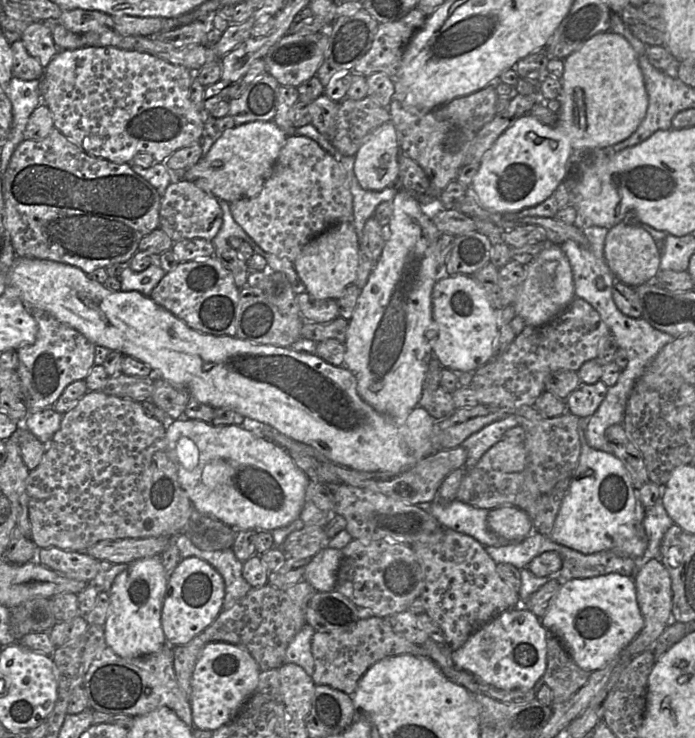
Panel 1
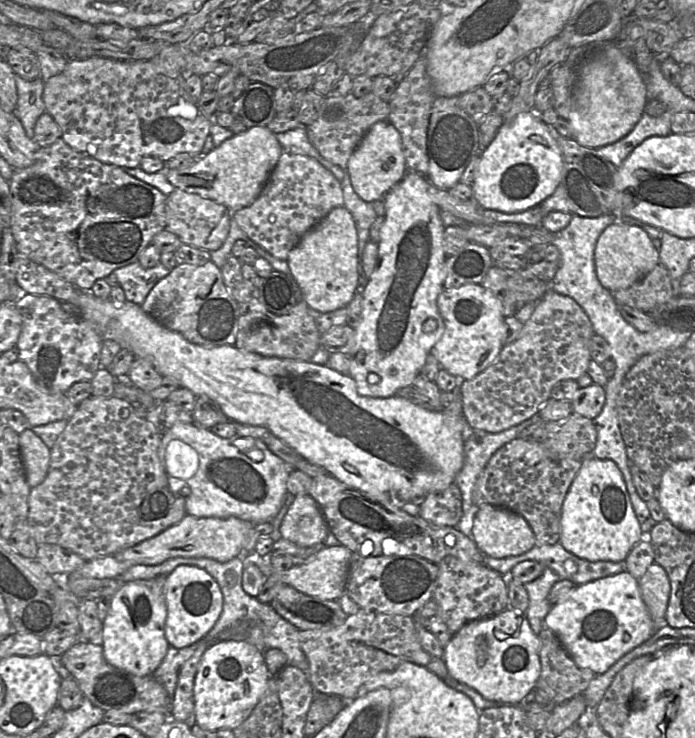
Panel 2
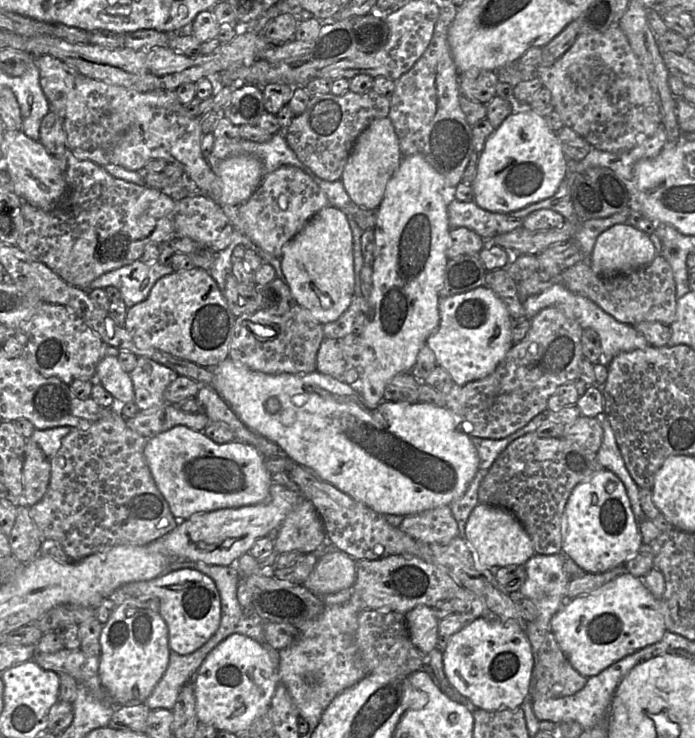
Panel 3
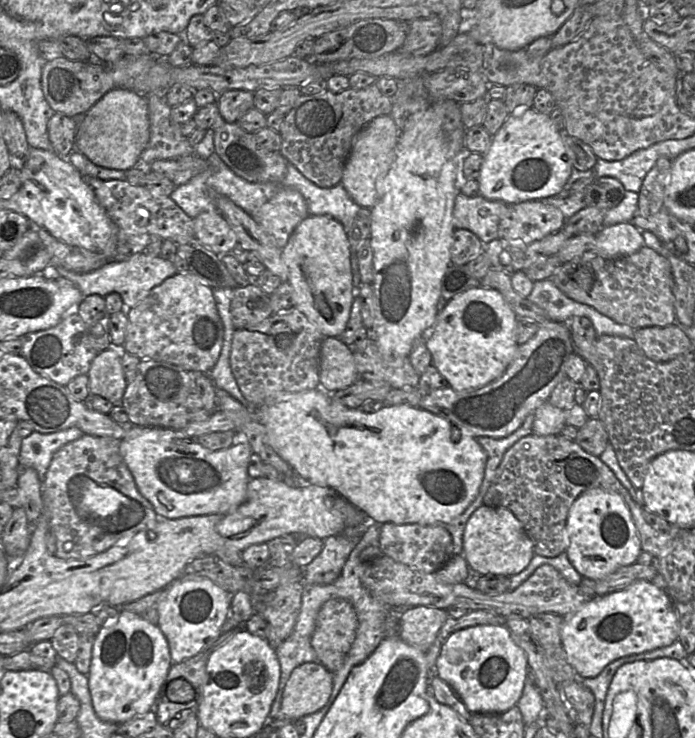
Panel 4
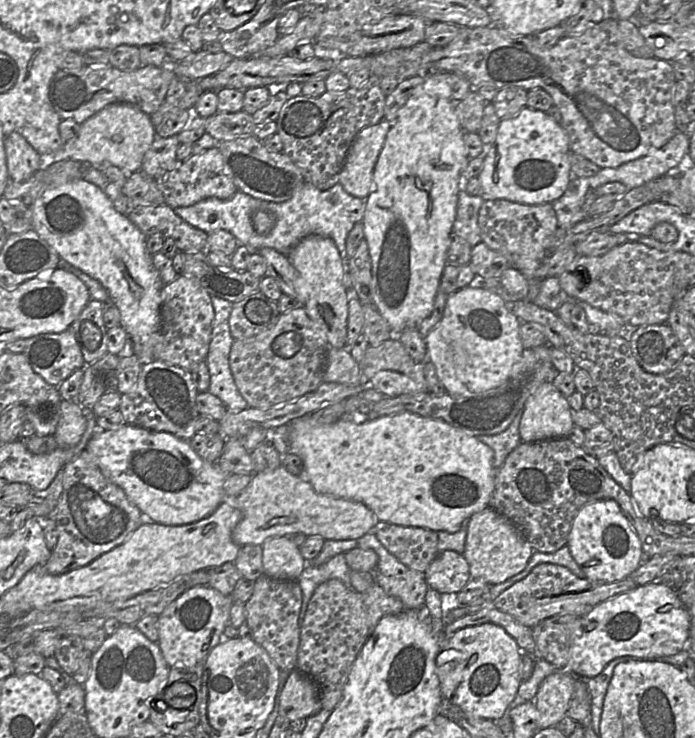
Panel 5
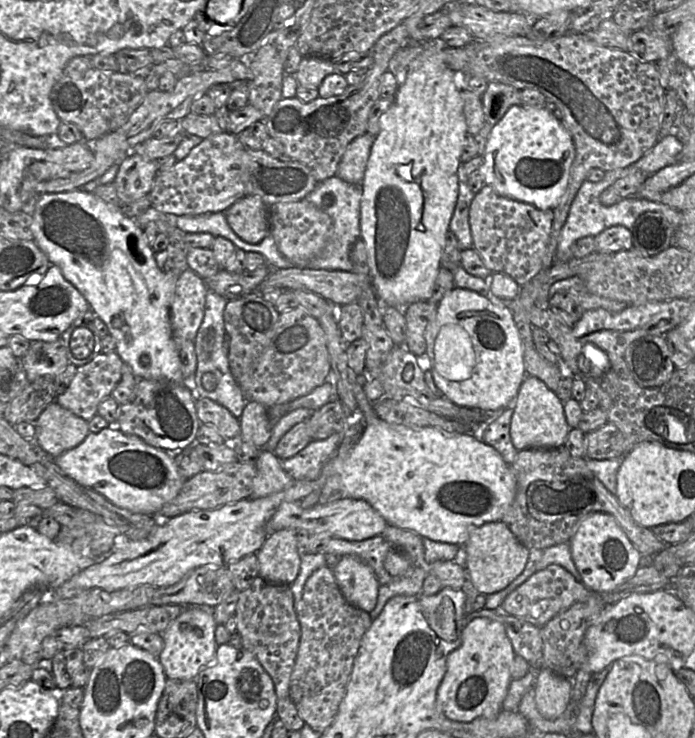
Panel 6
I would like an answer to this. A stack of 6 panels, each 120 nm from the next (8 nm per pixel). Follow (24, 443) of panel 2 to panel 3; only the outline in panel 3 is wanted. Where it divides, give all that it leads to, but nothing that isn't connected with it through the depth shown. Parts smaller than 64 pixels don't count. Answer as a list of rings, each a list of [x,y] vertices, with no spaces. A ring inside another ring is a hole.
[[[26,439],[22,470],[22,504],[31,507],[45,495],[50,481],[50,460],[36,442]]]

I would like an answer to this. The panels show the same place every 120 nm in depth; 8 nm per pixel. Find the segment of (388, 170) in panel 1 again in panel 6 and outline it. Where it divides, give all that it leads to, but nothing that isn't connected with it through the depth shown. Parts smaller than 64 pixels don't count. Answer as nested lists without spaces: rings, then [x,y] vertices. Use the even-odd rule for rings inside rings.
[[[366,132],[348,144],[336,172],[340,179],[355,185],[361,184],[374,140],[375,136]]]

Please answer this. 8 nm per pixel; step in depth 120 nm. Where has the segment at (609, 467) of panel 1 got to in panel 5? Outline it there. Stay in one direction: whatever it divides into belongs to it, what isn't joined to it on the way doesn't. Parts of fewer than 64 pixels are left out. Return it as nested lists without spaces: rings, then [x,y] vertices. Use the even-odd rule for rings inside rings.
[[[599,500],[583,506],[573,519],[567,545],[585,578],[591,582],[621,581],[641,564],[643,550],[639,537],[614,500]]]

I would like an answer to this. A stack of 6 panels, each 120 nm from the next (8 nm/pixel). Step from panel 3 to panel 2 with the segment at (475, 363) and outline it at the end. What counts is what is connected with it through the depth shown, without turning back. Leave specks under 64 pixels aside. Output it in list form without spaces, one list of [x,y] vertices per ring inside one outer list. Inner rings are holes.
[[[467,284],[444,289],[438,296],[437,307],[444,322],[444,333],[431,352],[441,369],[458,379],[470,380],[493,364],[505,346],[506,326],[502,305],[481,284]]]

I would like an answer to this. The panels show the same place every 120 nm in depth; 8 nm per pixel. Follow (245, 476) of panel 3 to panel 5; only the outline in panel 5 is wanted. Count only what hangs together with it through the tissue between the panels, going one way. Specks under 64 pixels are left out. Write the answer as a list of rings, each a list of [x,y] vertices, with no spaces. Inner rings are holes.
[[[124,424],[117,429],[94,433],[84,449],[93,456],[102,474],[123,489],[145,520],[164,525],[190,524],[210,515],[224,501],[223,484],[230,474],[222,471],[217,462],[208,462],[198,456],[189,441],[171,433]]]

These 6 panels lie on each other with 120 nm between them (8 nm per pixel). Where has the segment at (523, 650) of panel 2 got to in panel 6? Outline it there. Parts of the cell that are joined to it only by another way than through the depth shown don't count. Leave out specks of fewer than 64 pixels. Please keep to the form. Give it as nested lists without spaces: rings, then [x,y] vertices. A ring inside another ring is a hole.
[[[474,618],[461,632],[461,644],[447,658],[447,670],[438,687],[438,709],[450,720],[471,722],[476,718],[496,717],[512,681],[515,652],[505,627],[489,618]]]

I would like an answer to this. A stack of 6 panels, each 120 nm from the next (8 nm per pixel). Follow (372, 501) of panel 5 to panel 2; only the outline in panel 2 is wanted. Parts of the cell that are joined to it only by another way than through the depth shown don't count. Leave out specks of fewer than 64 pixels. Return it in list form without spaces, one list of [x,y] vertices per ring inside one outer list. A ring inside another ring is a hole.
[[[80,291],[78,297],[78,314],[85,320],[92,323],[103,339],[117,342],[122,349],[126,349],[134,354],[136,358],[148,360],[155,369],[164,377],[175,379],[180,387],[189,389],[196,397],[206,396],[214,400],[232,422],[238,422],[249,426],[263,426],[271,433],[282,440],[285,444],[294,449],[305,460],[318,465],[325,471],[346,484],[356,489],[368,498],[375,498],[381,494],[397,497],[402,502],[413,502],[423,499],[426,495],[442,491],[455,483],[455,479],[461,470],[464,462],[464,440],[463,440],[463,414],[461,406],[461,396],[458,391],[458,401],[454,401],[451,406],[442,411],[430,411],[421,406],[413,404],[403,398],[391,396],[388,398],[370,398],[359,395],[357,385],[350,375],[341,374],[327,365],[319,365],[309,362],[292,359],[281,359],[276,357],[264,357],[262,355],[237,349],[235,346],[224,345],[220,347],[208,348],[189,342],[180,333],[170,330],[146,314],[140,305],[125,301],[124,303],[113,303],[110,299],[103,300],[94,296],[90,291]]]

